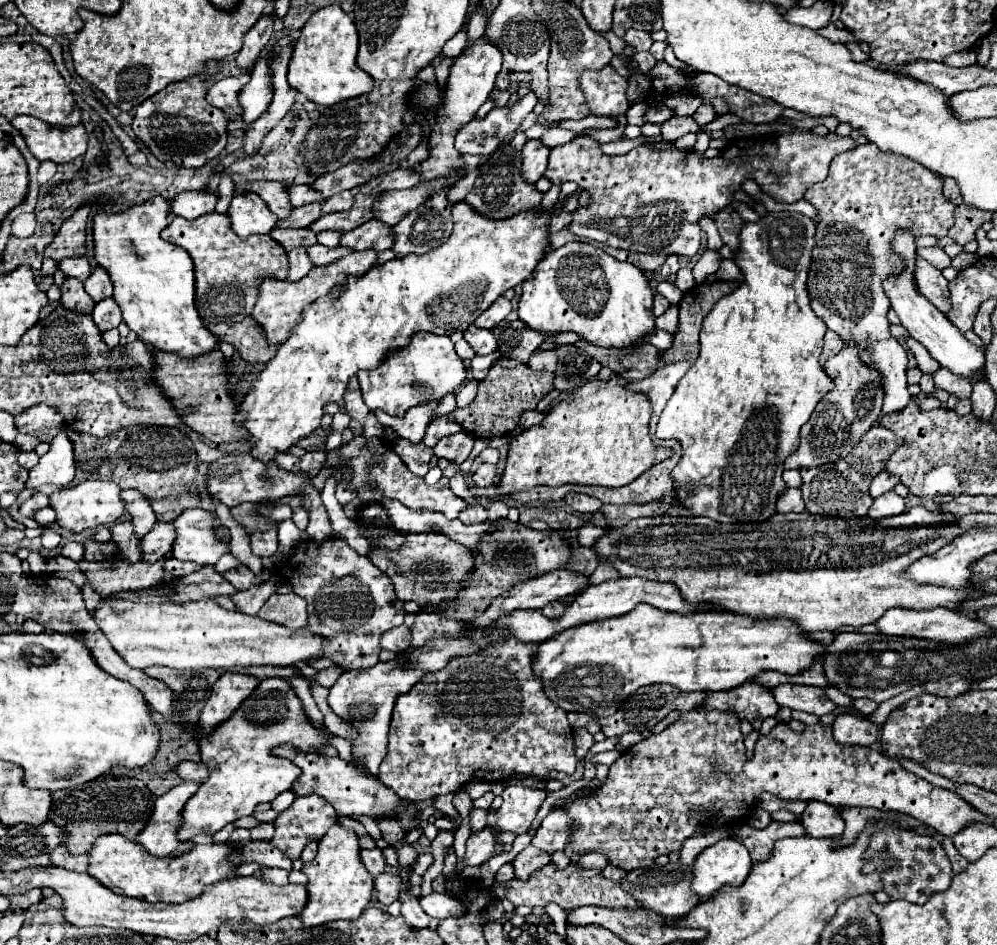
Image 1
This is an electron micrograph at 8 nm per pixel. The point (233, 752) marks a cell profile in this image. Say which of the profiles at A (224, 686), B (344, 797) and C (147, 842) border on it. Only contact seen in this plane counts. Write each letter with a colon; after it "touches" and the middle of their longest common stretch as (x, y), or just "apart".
A: touches (231, 714)
B: touches (289, 759)
C: touches (182, 814)

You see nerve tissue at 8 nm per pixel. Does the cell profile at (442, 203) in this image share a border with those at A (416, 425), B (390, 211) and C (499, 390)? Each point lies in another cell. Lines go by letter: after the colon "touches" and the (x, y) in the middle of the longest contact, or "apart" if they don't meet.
A: apart
B: touches (419, 205)
C: apart

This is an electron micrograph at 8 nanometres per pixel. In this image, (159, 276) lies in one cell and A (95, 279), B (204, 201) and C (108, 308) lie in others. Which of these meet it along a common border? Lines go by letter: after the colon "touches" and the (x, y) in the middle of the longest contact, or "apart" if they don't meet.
A: touches (109, 278)
B: touches (169, 208)
C: touches (119, 307)

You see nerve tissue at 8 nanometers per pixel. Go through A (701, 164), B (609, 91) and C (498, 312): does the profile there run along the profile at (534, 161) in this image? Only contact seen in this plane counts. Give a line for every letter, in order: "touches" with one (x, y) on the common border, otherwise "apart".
A: touches (546, 163)
B: apart
C: apart

